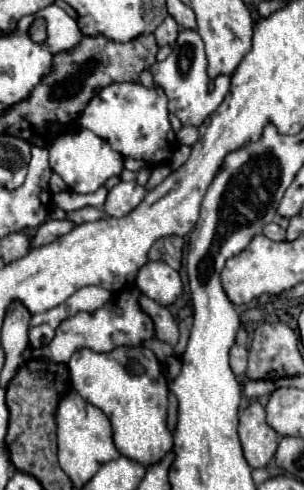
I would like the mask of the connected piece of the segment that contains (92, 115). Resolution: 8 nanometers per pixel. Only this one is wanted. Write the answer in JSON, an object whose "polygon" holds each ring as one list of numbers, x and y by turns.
{"polygon":[[137,81,111,83,87,103,87,107,81,111,75,123,105,139,123,157,135,157,149,163,163,163,173,157,179,145,169,123,167,103,167,95,159,85,149,89]]}

